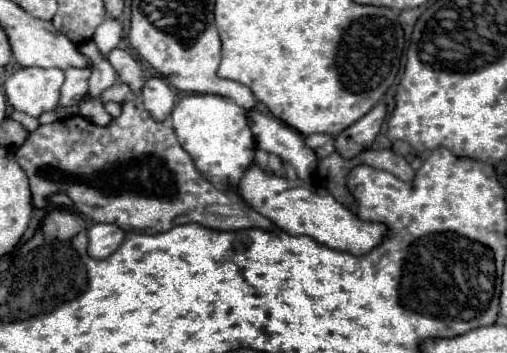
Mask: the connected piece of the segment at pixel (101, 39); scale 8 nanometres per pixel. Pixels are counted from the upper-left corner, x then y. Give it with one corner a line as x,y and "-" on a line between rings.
106,16
106,20
96,28
96,34
94,34
94,42
96,42
100,54
104,58
108,58
108,54
118,46
120,40
122,40
120,20
116,20
112,16

